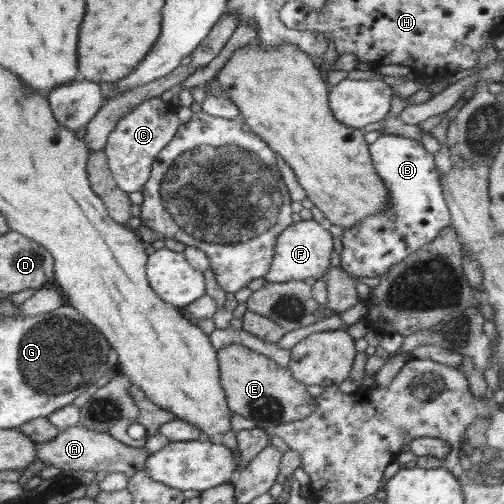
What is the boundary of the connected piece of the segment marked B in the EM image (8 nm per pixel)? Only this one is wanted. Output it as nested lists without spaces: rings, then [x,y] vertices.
[[[382,133],[375,142],[369,144],[369,153],[370,158],[372,159],[372,165],[374,165],[376,172],[384,181],[384,185],[388,187],[388,197],[391,198],[392,206],[389,209],[388,213],[385,213],[384,215],[370,216],[367,220],[361,221],[360,224],[357,224],[355,228],[353,227],[350,229],[344,229],[343,231],[344,237],[341,241],[342,245],[344,245],[344,250],[342,250],[340,258],[341,264],[339,268],[342,268],[342,271],[346,272],[348,275],[350,275],[352,278],[355,278],[356,280],[359,280],[362,277],[375,278],[383,276],[386,272],[388,272],[388,270],[390,270],[392,266],[394,266],[394,264],[399,264],[408,256],[411,256],[412,254],[416,253],[422,246],[425,246],[426,244],[432,242],[432,240],[435,240],[436,236],[438,236],[438,234],[444,228],[447,228],[451,224],[451,215],[449,214],[444,199],[443,189],[440,188],[440,172],[436,169],[436,166],[434,165],[434,155],[430,154],[418,139]]]

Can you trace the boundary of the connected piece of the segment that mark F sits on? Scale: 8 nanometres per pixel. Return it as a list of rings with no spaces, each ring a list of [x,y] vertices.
[[[302,220],[292,223],[279,236],[276,242],[276,256],[272,267],[263,278],[267,282],[289,282],[292,280],[305,281],[308,278],[324,280],[327,271],[331,268],[332,252],[334,252],[334,238],[327,228],[312,220]]]

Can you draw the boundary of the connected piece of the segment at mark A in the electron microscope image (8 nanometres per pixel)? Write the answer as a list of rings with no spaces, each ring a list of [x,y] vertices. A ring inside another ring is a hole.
[[[80,424],[61,429],[60,434],[54,440],[36,443],[36,460],[41,460],[46,466],[56,466],[62,471],[90,470],[90,472],[122,472],[129,479],[136,472],[144,470],[144,464],[148,460],[146,447],[136,448],[128,446],[110,436],[108,432],[90,430]]]

